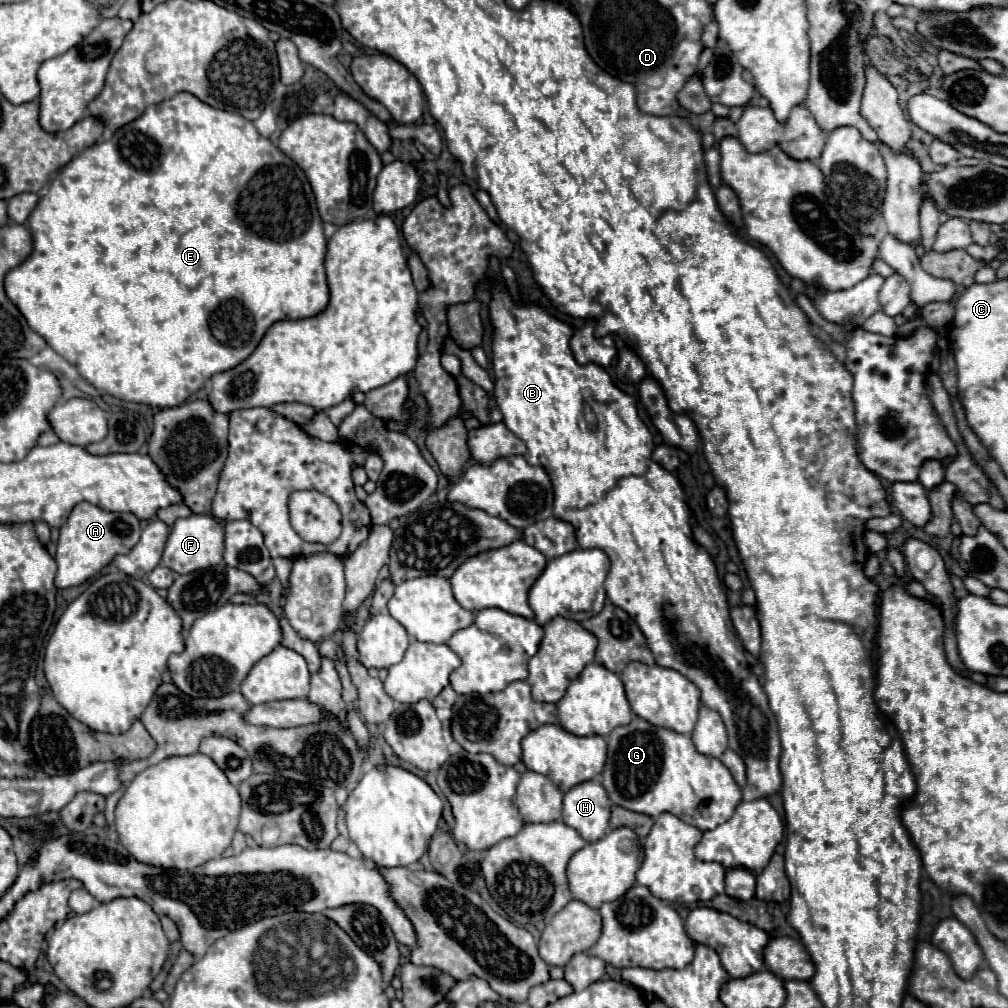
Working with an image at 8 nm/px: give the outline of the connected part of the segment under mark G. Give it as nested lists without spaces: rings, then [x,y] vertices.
[[[632,717],[628,725],[616,727],[606,741],[608,761],[600,781],[608,797],[624,809],[650,817],[672,813],[684,823],[708,831],[728,821],[742,801],[742,791],[732,781],[728,769],[724,769],[724,763],[698,753],[690,735],[654,727],[640,717]]]

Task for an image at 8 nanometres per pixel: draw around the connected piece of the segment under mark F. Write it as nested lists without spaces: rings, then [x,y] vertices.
[[[190,515],[174,523],[166,541],[162,565],[166,565],[176,573],[192,573],[198,569],[218,565],[222,561],[222,551],[224,551],[224,525],[216,521],[212,515]]]

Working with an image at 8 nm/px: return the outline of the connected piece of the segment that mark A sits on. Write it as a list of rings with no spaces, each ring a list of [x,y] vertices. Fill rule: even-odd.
[[[78,503],[68,521],[60,529],[60,539],[58,539],[58,549],[56,549],[56,587],[66,589],[80,585],[88,579],[92,579],[96,573],[100,573],[116,555],[128,553],[132,545],[140,539],[142,527],[140,519],[132,513],[108,513],[98,509],[96,505],[90,503]]]

